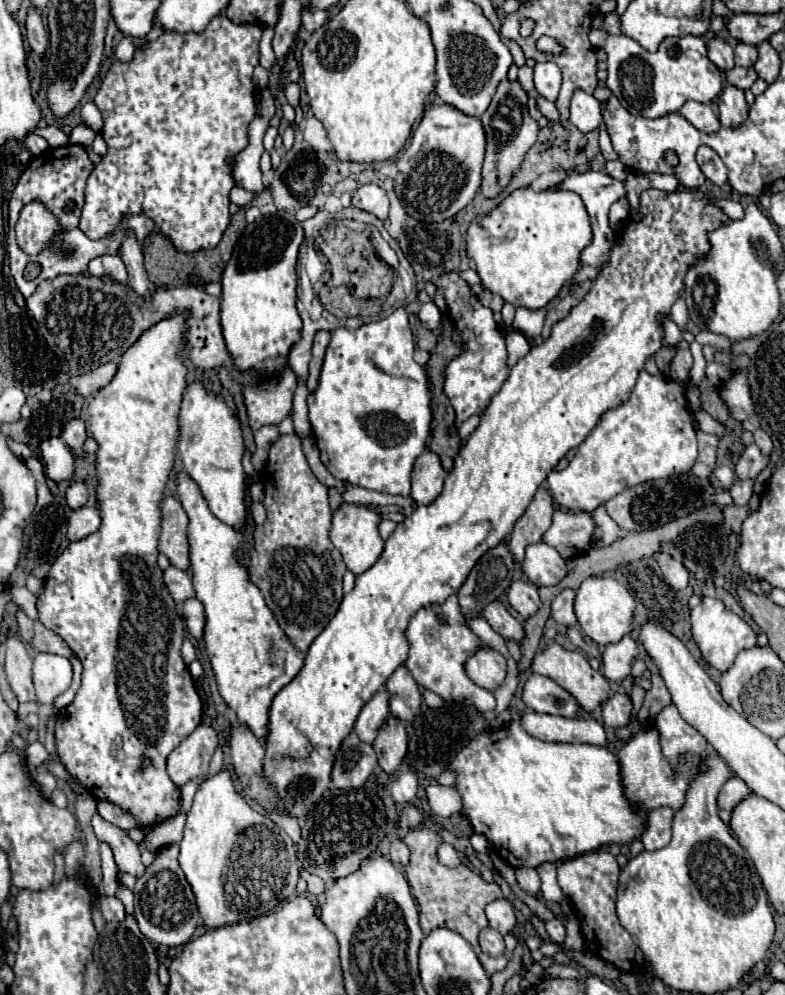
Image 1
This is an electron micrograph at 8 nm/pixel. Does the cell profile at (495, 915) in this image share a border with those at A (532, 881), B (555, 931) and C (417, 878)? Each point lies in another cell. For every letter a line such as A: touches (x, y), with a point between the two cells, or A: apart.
A: apart
B: apart
C: touches (486, 906)

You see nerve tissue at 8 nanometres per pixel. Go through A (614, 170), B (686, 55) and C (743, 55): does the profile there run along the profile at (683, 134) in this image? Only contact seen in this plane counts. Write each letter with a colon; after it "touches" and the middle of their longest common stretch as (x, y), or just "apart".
A: touches (624, 164)
B: touches (637, 115)
C: apart

